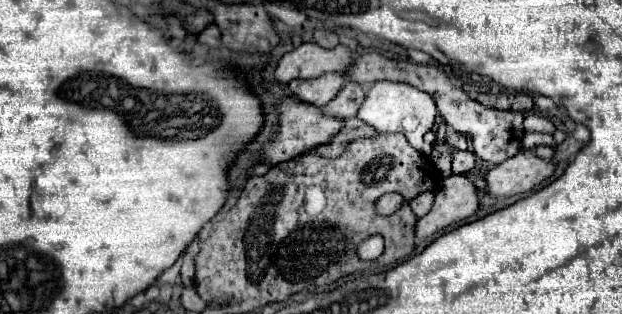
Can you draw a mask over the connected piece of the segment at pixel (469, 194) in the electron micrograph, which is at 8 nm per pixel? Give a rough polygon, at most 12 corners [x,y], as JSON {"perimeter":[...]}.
{"perimeter":[[449,176],[435,204],[415,224],[415,238],[469,218],[477,190],[467,176]]}

